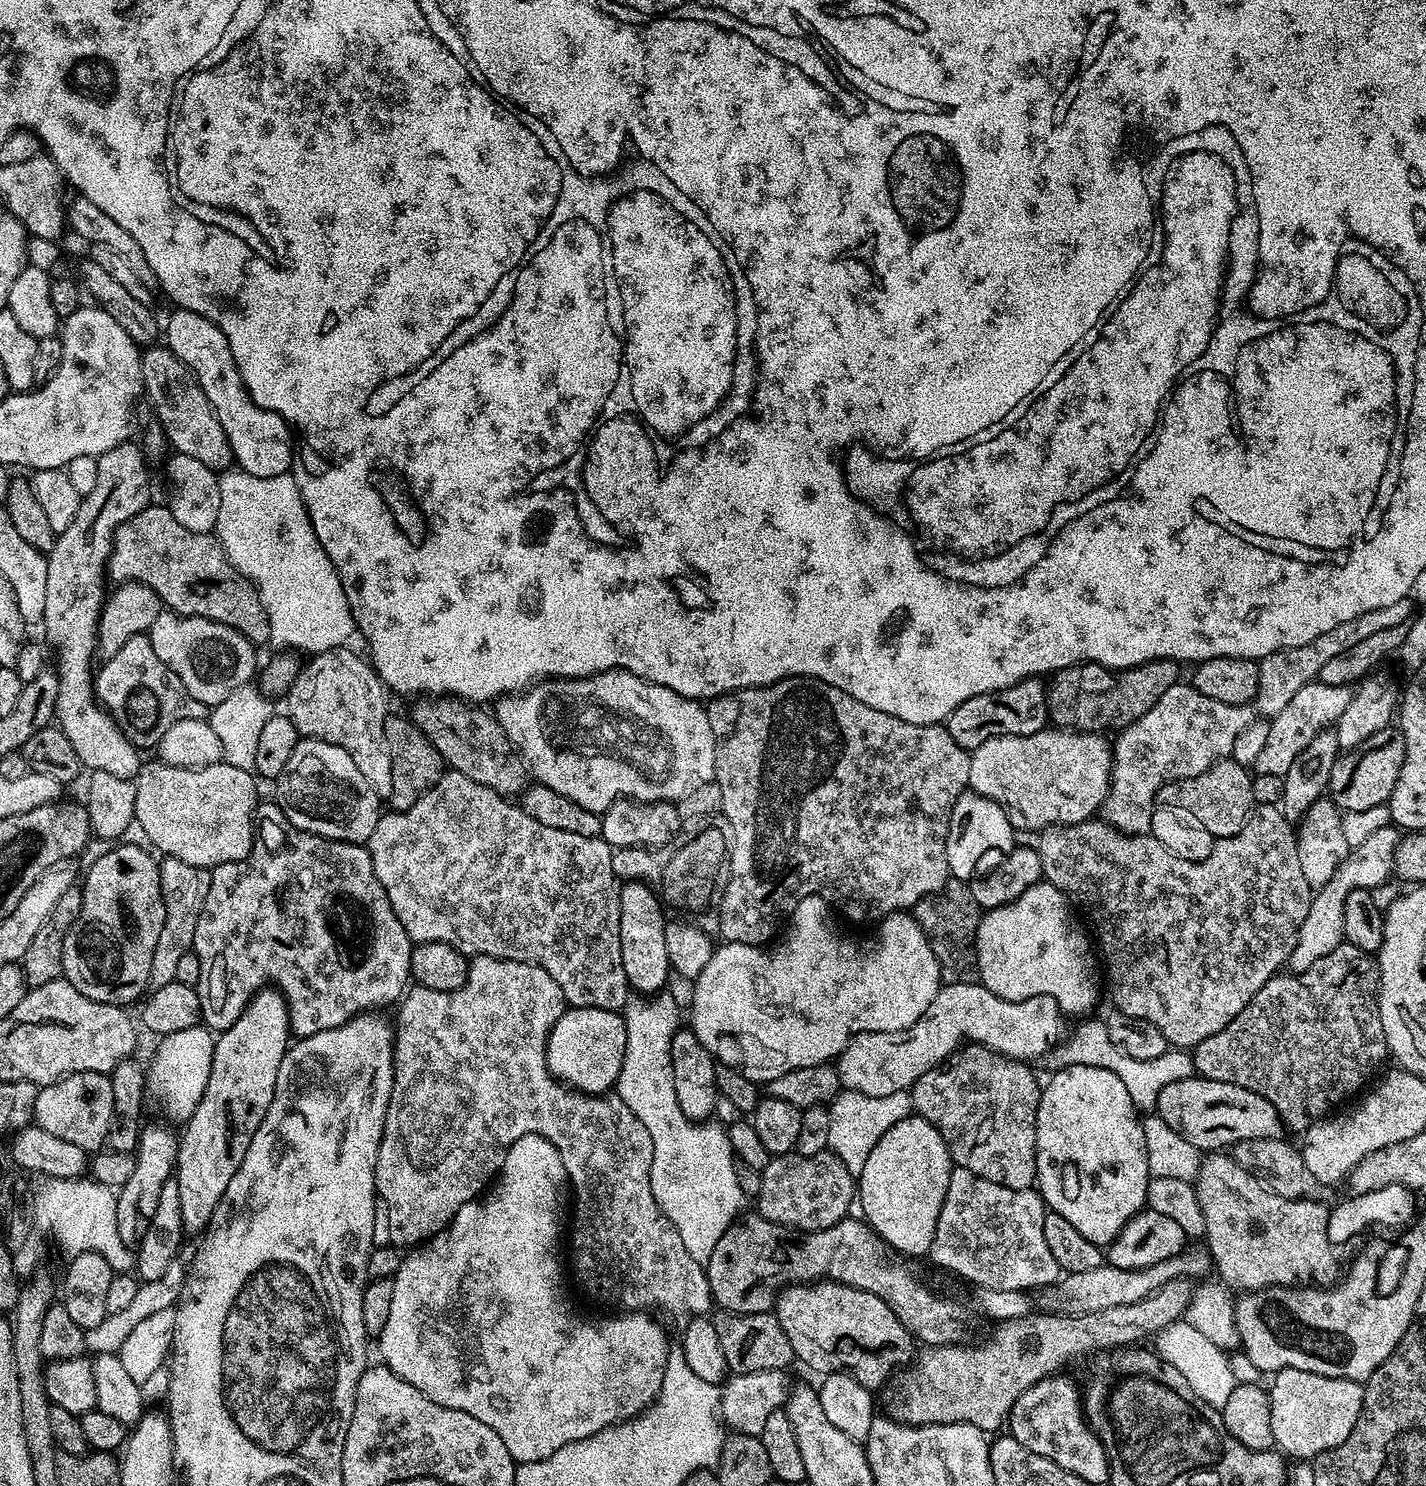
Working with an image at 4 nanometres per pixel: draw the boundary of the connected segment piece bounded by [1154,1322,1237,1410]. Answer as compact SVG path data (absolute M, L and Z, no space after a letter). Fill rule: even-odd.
M1186 1322L1166 1326L1161 1332L1156 1333L1154 1343L1160 1359L1165 1364L1174 1366L1174 1370L1178 1370L1178 1374L1182 1374L1186 1382L1190 1382L1190 1390L1194 1390L1194 1394L1198 1394L1202 1402L1221 1410L1226 1406L1237 1382L1230 1368L1229 1353L1225 1349L1214 1346L1214 1342L1209 1342L1199 1330L1194 1330L1194 1326Z

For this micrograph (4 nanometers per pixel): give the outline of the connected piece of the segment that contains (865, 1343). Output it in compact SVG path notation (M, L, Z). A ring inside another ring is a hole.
M825 1279L823 1282L805 1282L803 1284L789 1284L779 1289L774 1315L786 1330L786 1339L792 1347L792 1355L797 1361L801 1360L812 1372L827 1374L830 1372L850 1372L862 1386L873 1390L883 1389L892 1379L897 1370L903 1369L914 1359L914 1337L902 1326L902 1322L890 1310L878 1294L863 1292L836 1280Z

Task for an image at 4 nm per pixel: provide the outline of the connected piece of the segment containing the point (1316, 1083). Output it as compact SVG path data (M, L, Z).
M1341 942L1314 966L1284 975L1270 977L1242 1014L1197 1044L1191 1057L1199 1075L1254 1090L1274 1106L1289 1133L1302 1134L1347 1096L1355 1097L1390 1053L1376 1001L1378 968L1371 955Z

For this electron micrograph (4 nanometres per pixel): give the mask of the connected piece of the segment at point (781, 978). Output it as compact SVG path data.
M807 896L798 902L794 919L775 942L767 946L725 942L716 948L706 970L691 985L690 1021L692 1032L710 1050L713 1060L738 1068L746 1078L767 1082L802 1066L835 1061L858 1034L906 1030L926 1014L926 1006L934 1002L934 994L942 987L942 969L915 915L902 911L885 916L879 921L880 929L865 940L847 936L836 920L837 913L827 900Z

